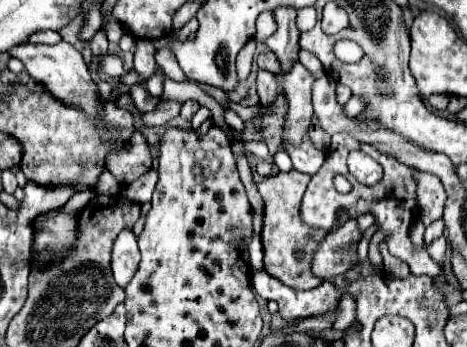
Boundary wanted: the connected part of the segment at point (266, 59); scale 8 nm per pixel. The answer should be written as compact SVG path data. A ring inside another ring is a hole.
M271 51L259 53L257 65L259 65L259 69L277 69L279 67L279 63L277 63L277 59L275 59L275 55Z

